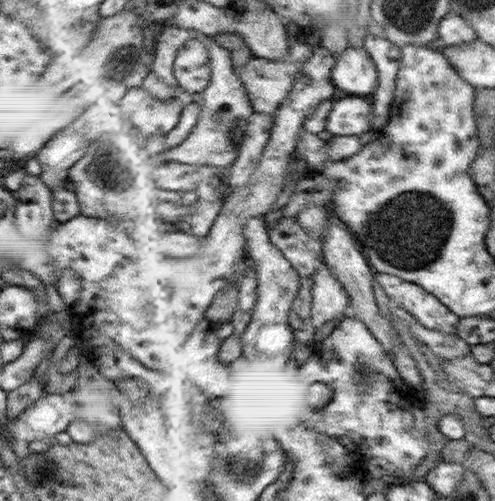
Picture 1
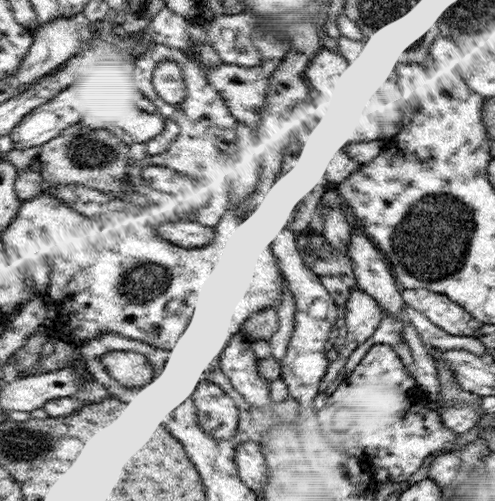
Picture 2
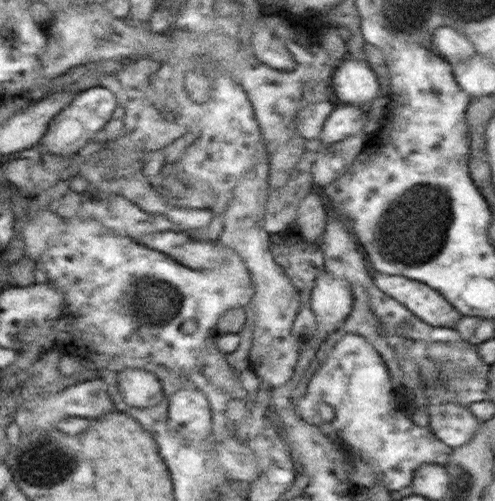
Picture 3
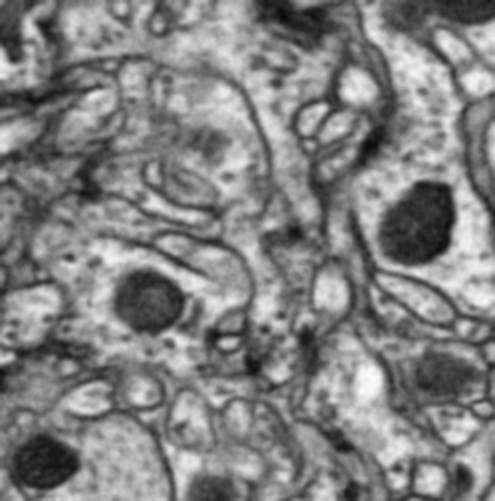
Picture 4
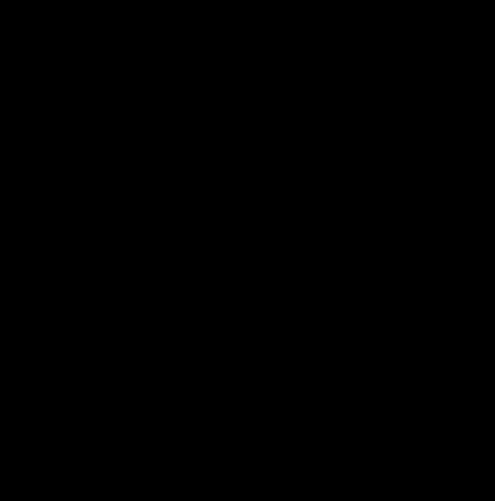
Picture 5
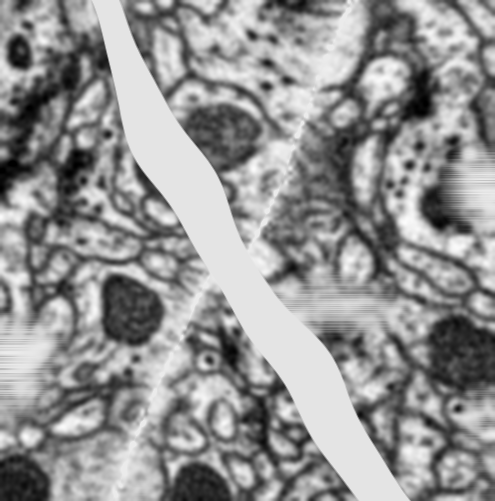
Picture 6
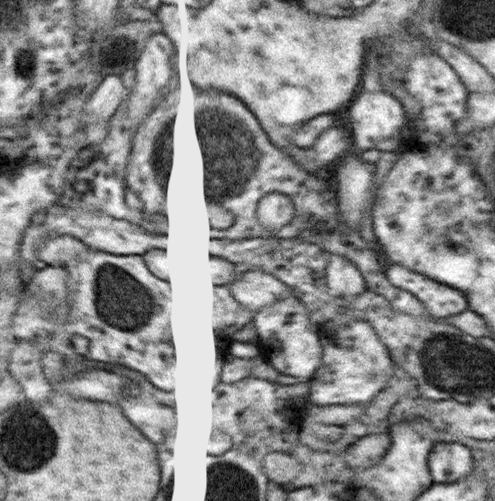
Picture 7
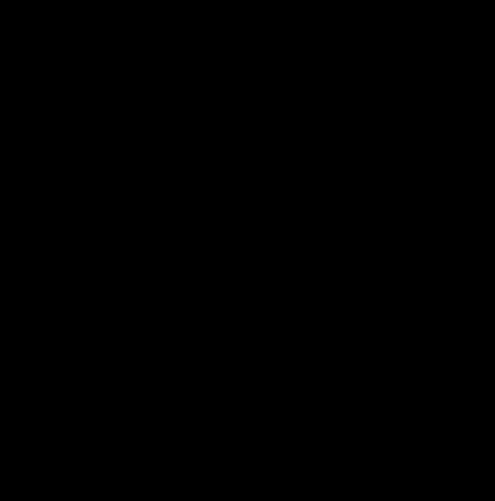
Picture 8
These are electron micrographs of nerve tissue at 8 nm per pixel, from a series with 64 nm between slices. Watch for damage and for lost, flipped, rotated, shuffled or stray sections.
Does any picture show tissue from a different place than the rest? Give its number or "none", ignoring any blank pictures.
none

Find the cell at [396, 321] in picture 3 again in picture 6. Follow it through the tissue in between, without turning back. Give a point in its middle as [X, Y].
[218, 129]

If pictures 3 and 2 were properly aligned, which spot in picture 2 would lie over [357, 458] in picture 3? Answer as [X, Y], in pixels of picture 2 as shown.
[370, 457]

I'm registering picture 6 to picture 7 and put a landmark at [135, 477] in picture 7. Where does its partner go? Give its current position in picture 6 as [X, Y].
[139, 483]

